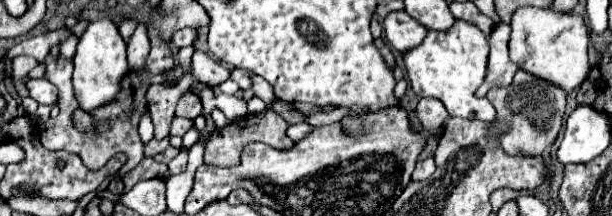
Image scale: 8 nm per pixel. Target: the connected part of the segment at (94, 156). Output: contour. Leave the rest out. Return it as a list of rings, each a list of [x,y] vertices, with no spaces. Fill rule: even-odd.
[[[51,53],[43,59],[43,65],[45,65],[45,77],[59,89],[59,115],[55,119],[49,119],[45,125],[41,125],[39,129],[39,141],[45,149],[49,151],[69,151],[69,153],[75,153],[81,157],[81,161],[97,171],[101,169],[113,155],[117,153],[125,153],[129,159],[125,163],[125,167],[121,167],[121,171],[117,175],[125,175],[127,171],[135,169],[141,159],[143,159],[143,143],[141,143],[141,137],[139,137],[139,119],[141,115],[147,113],[147,89],[149,89],[149,81],[143,79],[141,75],[135,73],[135,77],[131,77],[131,71],[123,77],[121,81],[121,91],[117,93],[117,97],[99,107],[99,109],[93,109],[91,111],[91,117],[95,121],[95,129],[93,131],[81,131],[73,125],[73,113],[79,109],[79,101],[75,99],[75,93],[73,93],[73,85],[71,85],[71,73],[73,73],[73,61],[71,59],[63,59],[61,55],[59,57],[53,57]]]

